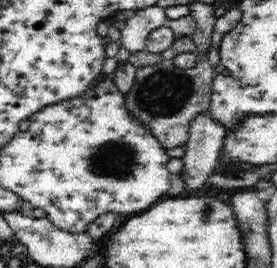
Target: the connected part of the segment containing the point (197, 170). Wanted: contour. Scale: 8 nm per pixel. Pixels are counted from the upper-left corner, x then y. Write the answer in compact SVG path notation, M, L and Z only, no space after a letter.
M208 110L191 120L181 172L187 190L197 190L205 186L207 178L214 173L218 150L221 149L225 136L226 127L213 120Z

